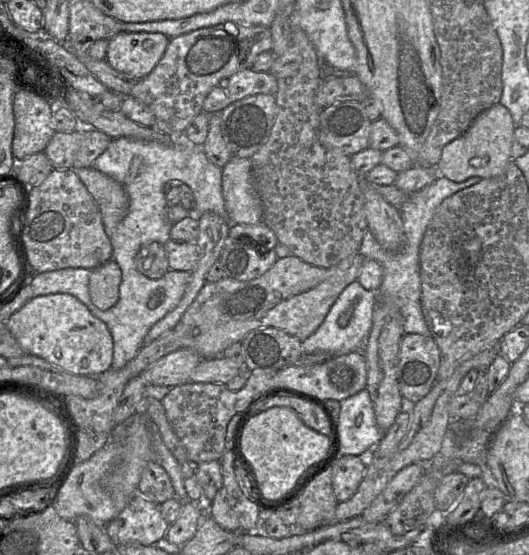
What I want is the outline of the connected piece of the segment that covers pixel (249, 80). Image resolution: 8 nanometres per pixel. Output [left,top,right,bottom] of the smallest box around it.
[203,68,278,113]

